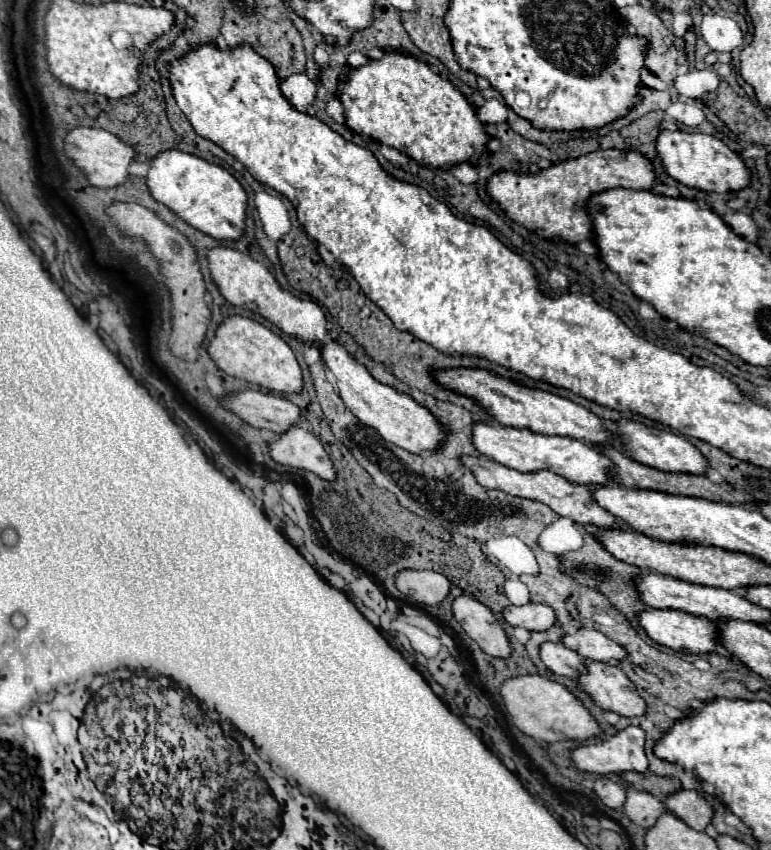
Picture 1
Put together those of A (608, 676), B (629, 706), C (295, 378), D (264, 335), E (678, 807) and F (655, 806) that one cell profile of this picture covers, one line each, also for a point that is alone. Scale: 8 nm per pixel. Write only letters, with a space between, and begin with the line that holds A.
A B
C D
E
F

